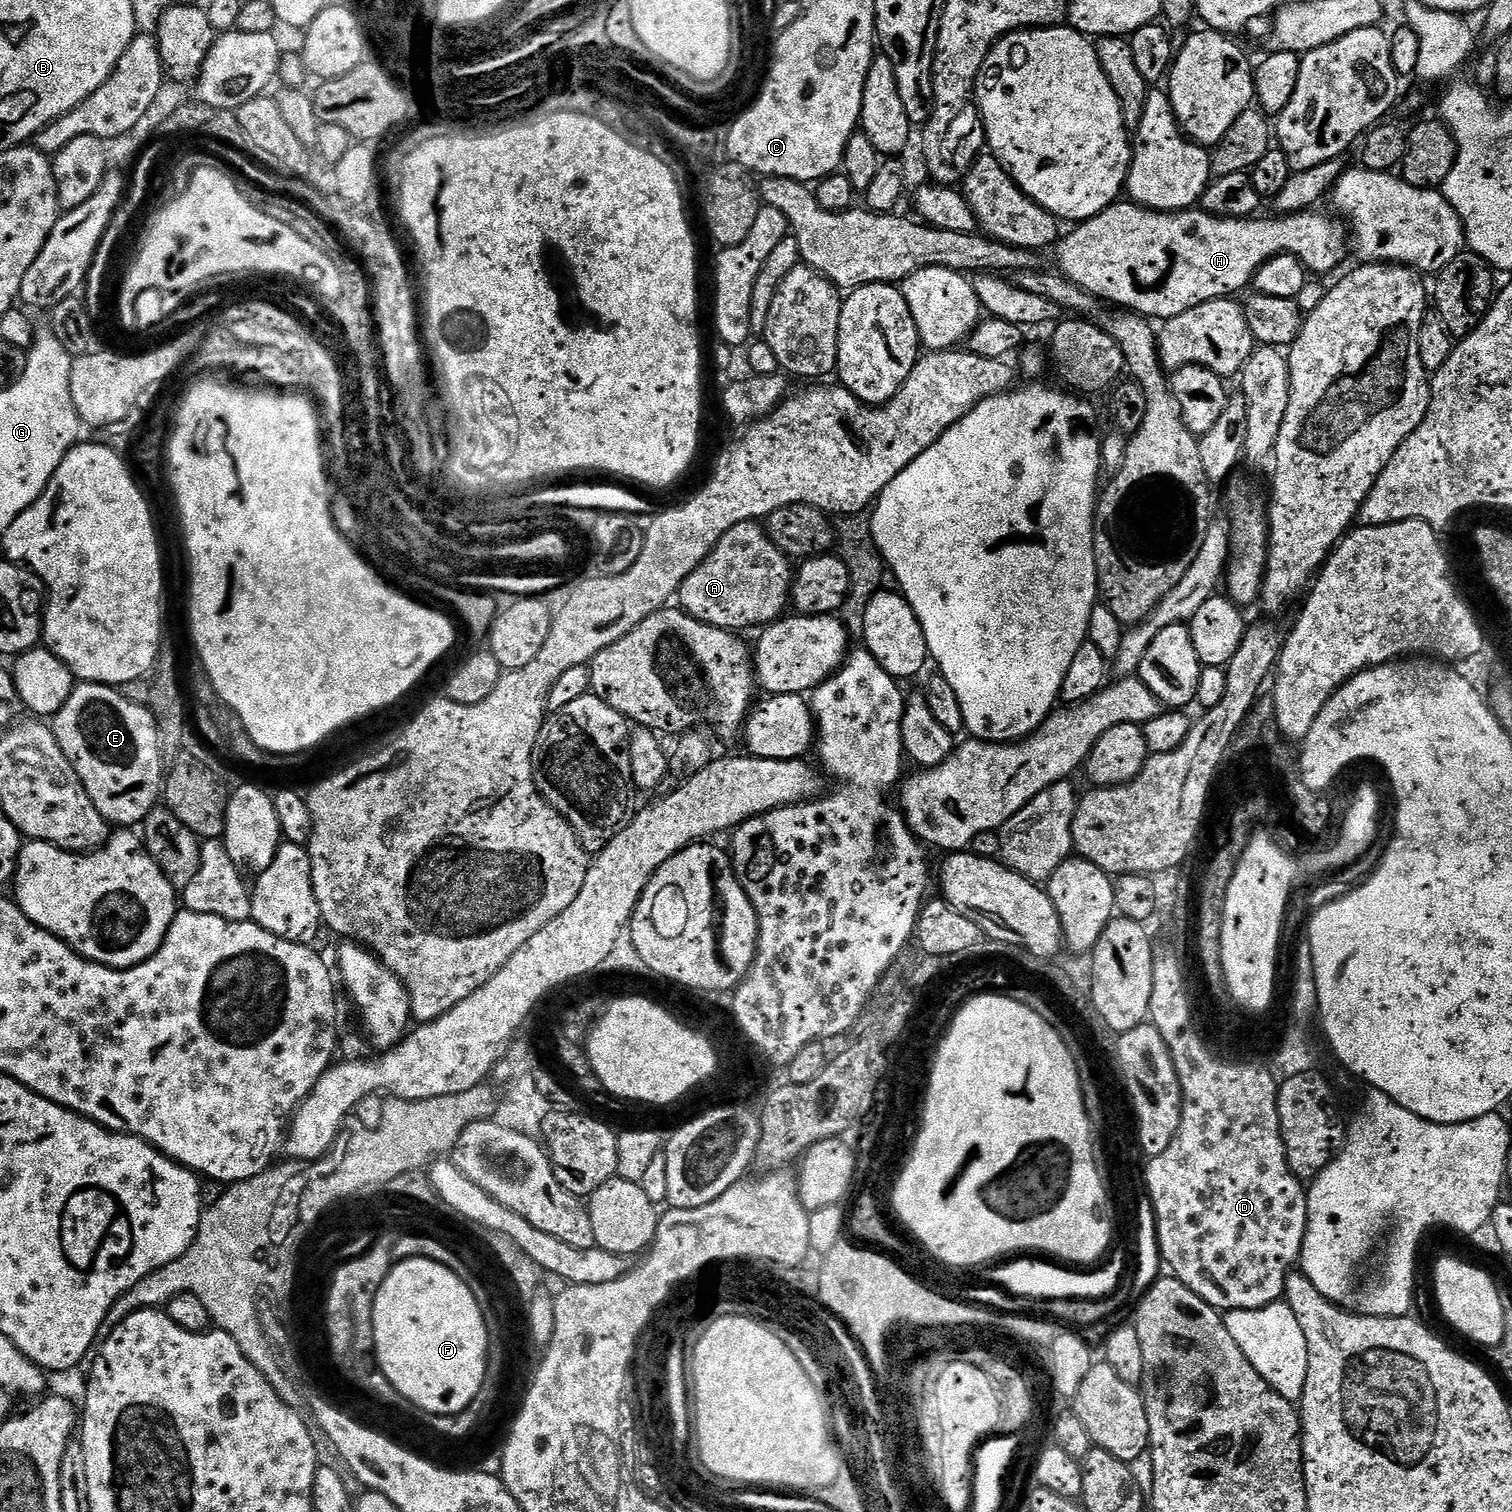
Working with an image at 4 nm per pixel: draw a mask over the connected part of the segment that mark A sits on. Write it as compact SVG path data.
M747 520L726 533L711 554L684 579L678 593L679 607L715 628L767 626L781 619L789 607L794 568L788 564L789 557L769 538L767 527Z

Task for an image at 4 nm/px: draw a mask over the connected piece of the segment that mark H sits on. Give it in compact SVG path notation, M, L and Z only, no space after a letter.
M1135 202L1124 203L1112 204L1094 218L1077 223L1073 227L1076 229L1055 245L1054 253L1060 263L1059 271L1075 284L1101 301L1109 300L1112 306L1119 306L1156 322L1172 320L1207 300L1231 297L1236 294L1232 292L1239 288L1247 284L1249 287L1257 270L1275 256L1297 256L1312 274L1332 272L1347 258L1348 252L1350 256L1350 232L1345 221L1335 215L1327 216L1321 210L1280 214L1275 217L1277 220L1235 220L1211 216L1203 210L1158 212Z

